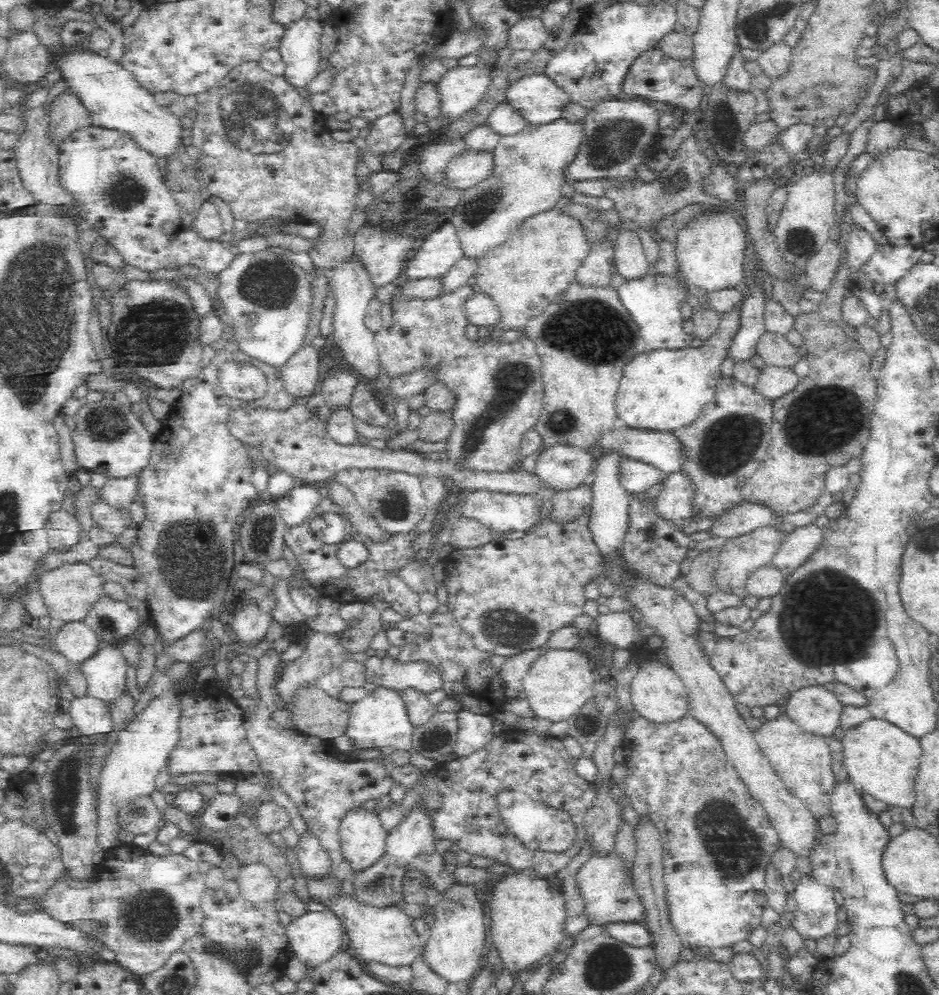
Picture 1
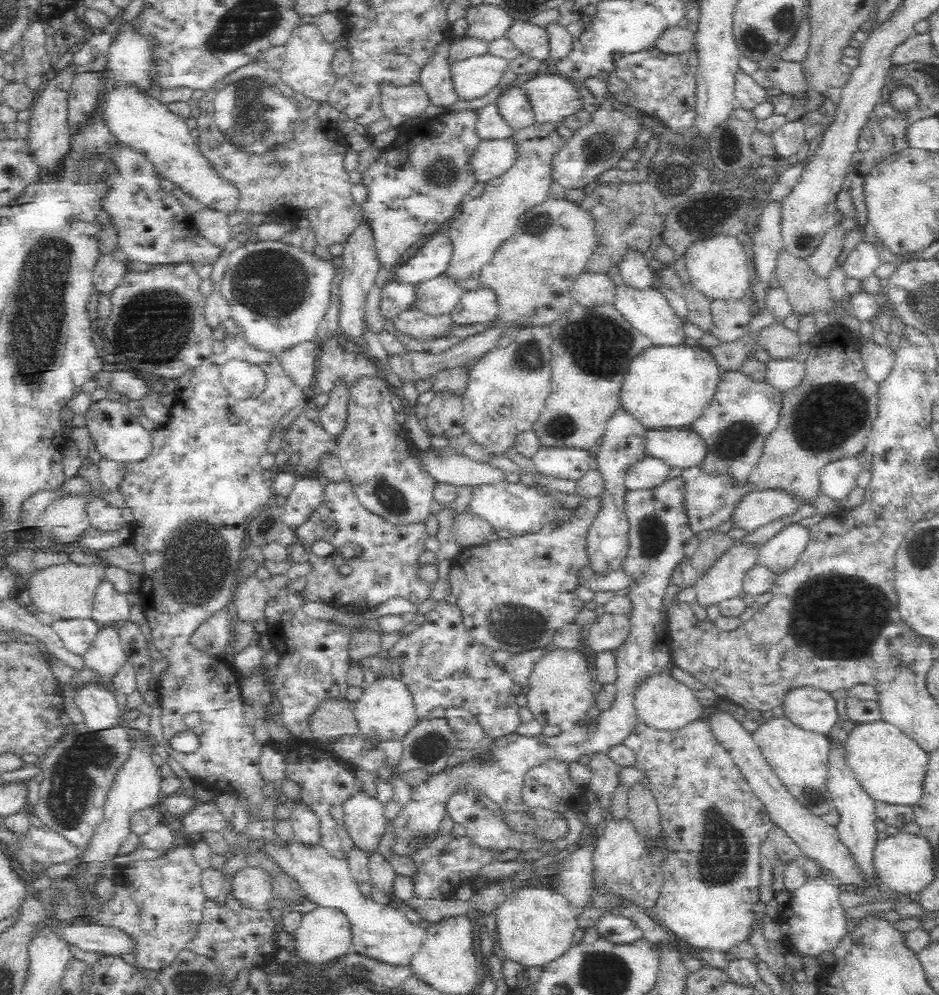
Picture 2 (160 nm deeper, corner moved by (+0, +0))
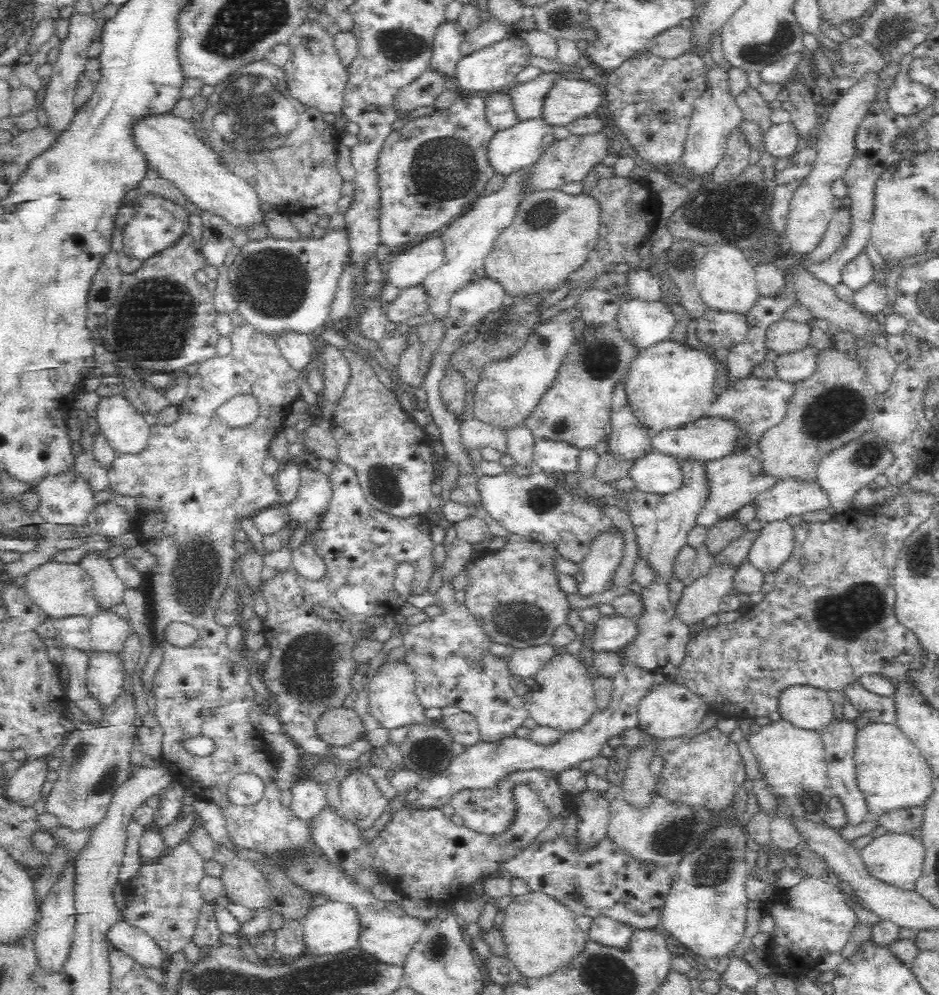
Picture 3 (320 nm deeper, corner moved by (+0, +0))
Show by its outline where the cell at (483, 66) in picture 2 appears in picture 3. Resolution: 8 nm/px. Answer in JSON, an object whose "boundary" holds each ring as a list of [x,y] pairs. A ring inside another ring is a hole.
{"boundary":[[[518,38],[505,39],[460,58],[456,65],[457,83],[464,95],[503,93],[512,88],[514,77],[528,64],[528,47]]]}

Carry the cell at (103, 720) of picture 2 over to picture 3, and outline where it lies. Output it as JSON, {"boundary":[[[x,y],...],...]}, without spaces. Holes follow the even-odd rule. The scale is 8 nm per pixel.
{"boundary":[[[91,654],[84,687],[88,697],[94,699],[100,711],[100,718],[112,708],[118,696],[123,693],[123,682],[120,656]]]}

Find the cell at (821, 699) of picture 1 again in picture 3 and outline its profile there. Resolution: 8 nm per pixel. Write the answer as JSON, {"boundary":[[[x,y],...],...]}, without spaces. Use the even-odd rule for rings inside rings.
{"boundary":[[[794,685],[782,691],[779,714],[798,728],[822,732],[833,720],[828,691]]]}

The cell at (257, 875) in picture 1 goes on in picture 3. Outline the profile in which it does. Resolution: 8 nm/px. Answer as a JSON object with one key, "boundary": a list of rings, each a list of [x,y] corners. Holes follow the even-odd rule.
{"boundary":[[[214,843],[214,860],[224,866],[221,876],[229,902],[253,912],[269,907],[271,886],[249,859],[240,859],[230,848]]]}

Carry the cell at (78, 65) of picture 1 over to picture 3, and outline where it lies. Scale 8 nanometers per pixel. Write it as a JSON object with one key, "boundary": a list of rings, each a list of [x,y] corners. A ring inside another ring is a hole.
{"boundary":[[[148,112],[130,122],[130,137],[148,168],[172,182],[198,208],[223,216],[237,229],[262,222],[264,213],[259,210],[256,193],[244,180],[228,172],[216,153],[196,136],[192,120],[174,116],[171,112]]]}

